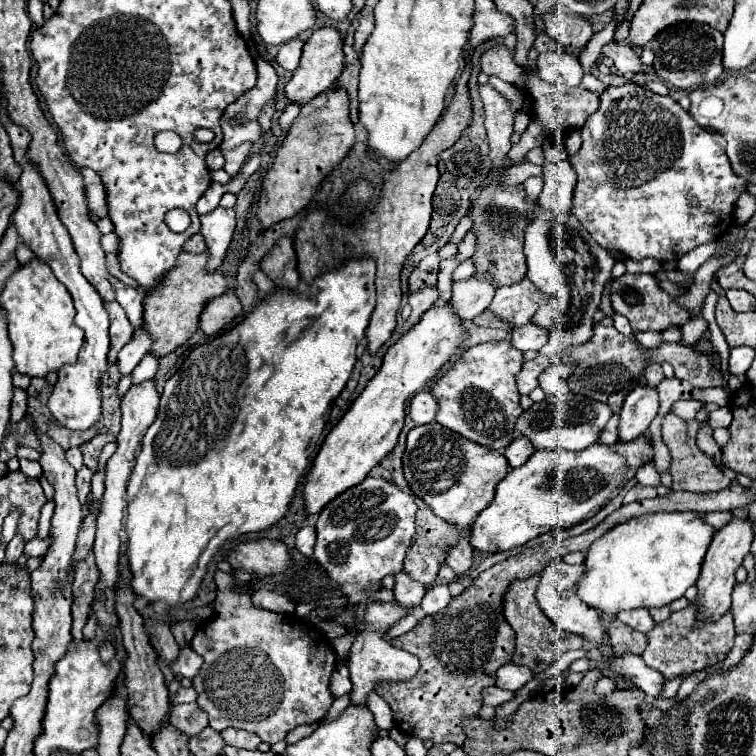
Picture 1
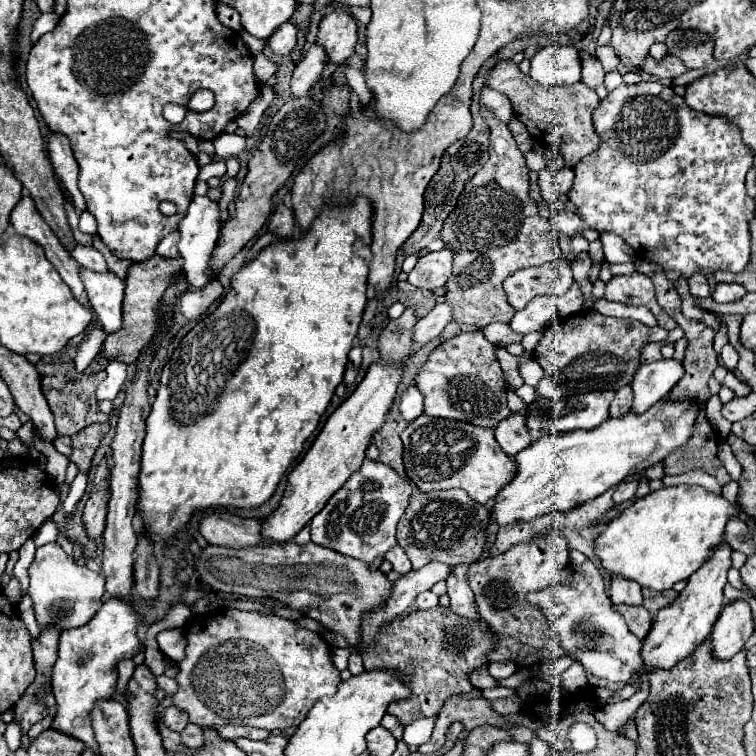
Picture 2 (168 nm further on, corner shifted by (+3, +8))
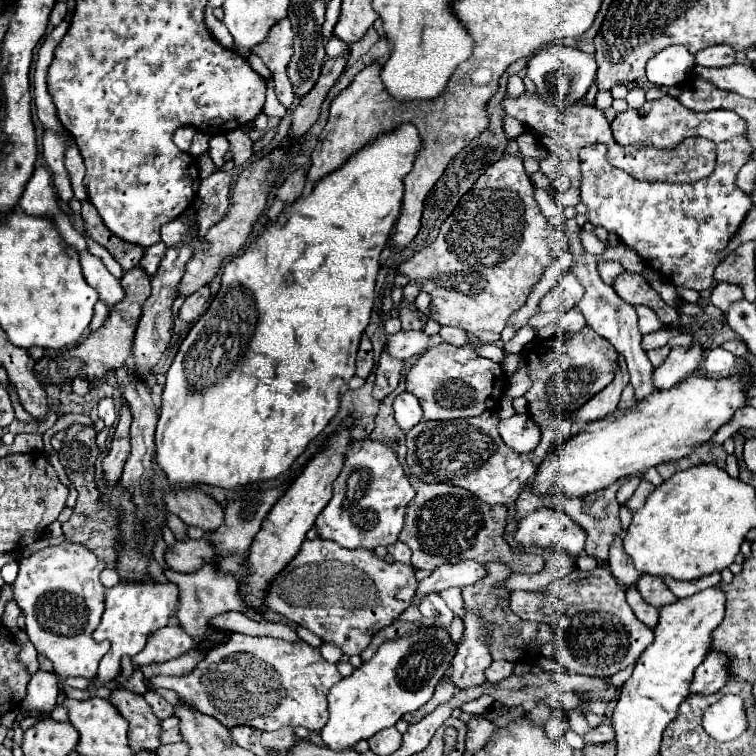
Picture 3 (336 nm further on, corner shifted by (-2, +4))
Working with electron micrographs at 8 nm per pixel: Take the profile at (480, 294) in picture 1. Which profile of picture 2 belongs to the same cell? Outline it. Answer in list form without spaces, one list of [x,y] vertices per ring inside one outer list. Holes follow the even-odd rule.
[[[443,302],[435,306],[427,316],[419,318],[413,326],[413,348],[421,348],[433,338],[437,338],[447,322],[451,322],[451,306]]]

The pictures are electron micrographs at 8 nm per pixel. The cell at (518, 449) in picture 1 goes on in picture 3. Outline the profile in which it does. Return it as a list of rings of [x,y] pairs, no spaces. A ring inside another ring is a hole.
[[[516,414],[506,420],[500,420],[498,430],[504,444],[518,454],[532,452],[540,440],[540,428],[530,418],[530,414]]]

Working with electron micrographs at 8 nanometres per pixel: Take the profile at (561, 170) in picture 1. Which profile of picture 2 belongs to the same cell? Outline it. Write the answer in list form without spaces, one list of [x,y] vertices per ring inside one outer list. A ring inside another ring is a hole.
[[[563,212],[563,214],[559,214],[559,216],[555,218],[555,222],[557,222],[557,228],[561,230],[561,234],[567,236],[567,238],[573,238],[573,236],[583,228],[581,220],[575,218],[571,212]]]

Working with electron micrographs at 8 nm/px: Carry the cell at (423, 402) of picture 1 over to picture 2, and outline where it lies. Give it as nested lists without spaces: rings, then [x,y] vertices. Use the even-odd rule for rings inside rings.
[[[409,386],[407,390],[403,390],[401,402],[399,402],[399,412],[405,422],[413,422],[417,416],[423,414],[423,396],[415,386]]]

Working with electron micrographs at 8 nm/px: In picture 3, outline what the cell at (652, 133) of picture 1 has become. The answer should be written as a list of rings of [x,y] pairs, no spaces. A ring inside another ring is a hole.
[[[666,94],[658,100],[646,100],[642,108],[628,108],[626,112],[616,114],[610,126],[614,140],[620,146],[674,150],[692,136],[708,138],[716,144],[716,170],[710,178],[694,184],[638,182],[630,174],[612,168],[602,146],[588,146],[580,152],[580,200],[588,208],[588,220],[594,226],[604,226],[618,234],[622,244],[630,246],[652,270],[664,274],[674,286],[698,292],[710,288],[712,274],[724,260],[722,254],[752,210],[750,194],[736,186],[740,168],[752,160],[746,120],[730,110],[688,110],[676,98]]]

